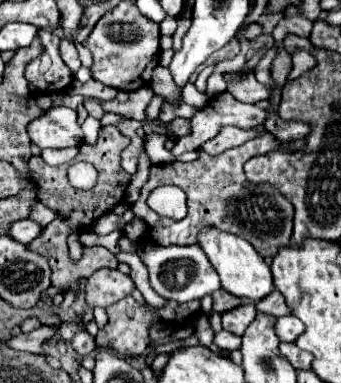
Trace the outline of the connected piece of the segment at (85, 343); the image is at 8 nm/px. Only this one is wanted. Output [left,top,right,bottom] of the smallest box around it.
[71,331,97,357]

